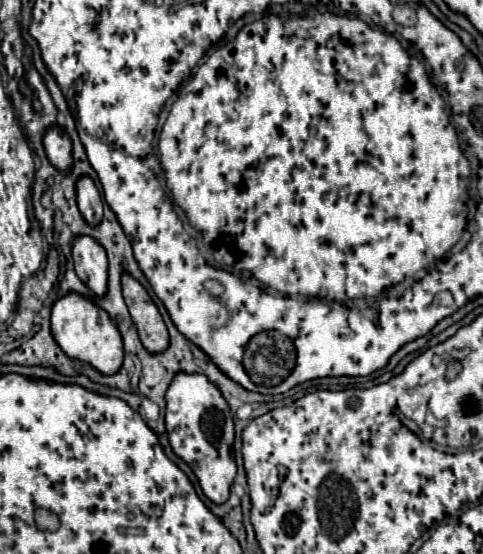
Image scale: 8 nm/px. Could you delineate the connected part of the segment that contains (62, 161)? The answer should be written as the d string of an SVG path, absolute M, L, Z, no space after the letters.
M53 127L45 133L45 151L49 163L59 171L71 171L73 167L73 155L71 155L71 139L61 127Z

